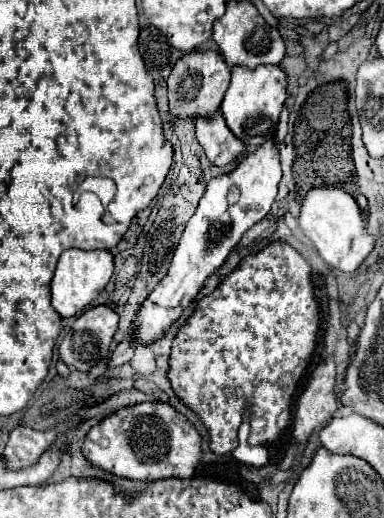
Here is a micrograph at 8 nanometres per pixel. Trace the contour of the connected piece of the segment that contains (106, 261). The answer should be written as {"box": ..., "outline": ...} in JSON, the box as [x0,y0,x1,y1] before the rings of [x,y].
{"box":[52,250,114,318],"outline":[[[66,250],[56,266],[52,278],[52,306],[62,318],[76,316],[82,308],[86,308],[108,284],[114,274],[114,256],[108,250]]]}

